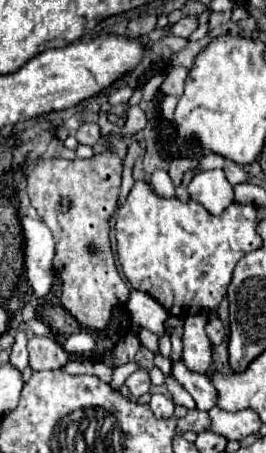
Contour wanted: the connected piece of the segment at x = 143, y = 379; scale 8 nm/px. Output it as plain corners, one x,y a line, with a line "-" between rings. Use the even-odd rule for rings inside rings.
139,369
131,374
125,381
125,385
131,391
133,397
139,397
143,393
149,393
151,389
151,381
149,381
149,371
147,369

